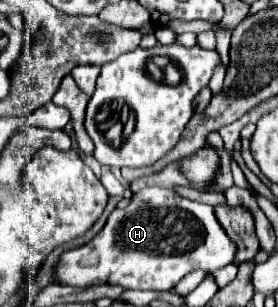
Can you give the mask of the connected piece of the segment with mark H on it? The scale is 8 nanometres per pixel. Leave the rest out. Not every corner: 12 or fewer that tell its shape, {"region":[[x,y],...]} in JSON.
{"region":[[141,189],[57,285],[171,291],[237,247],[213,207]]}

